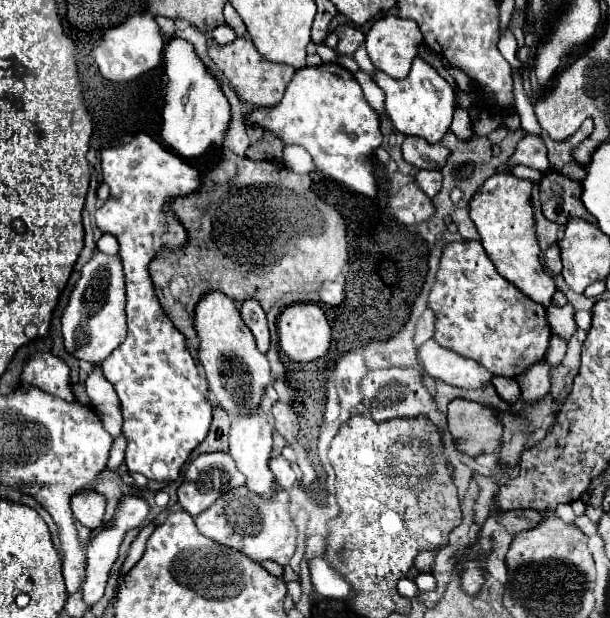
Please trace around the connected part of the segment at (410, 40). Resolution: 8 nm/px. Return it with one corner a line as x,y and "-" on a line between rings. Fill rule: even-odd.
384,16
380,18
372,28
370,32
366,34
366,50
368,50
368,56
372,60
372,64
376,66
376,70
388,74
390,78
396,78
396,80
402,80
408,76
410,72
410,64
412,60
418,56
418,48
422,44
422,34
416,26
416,22
412,20
402,20
400,16

